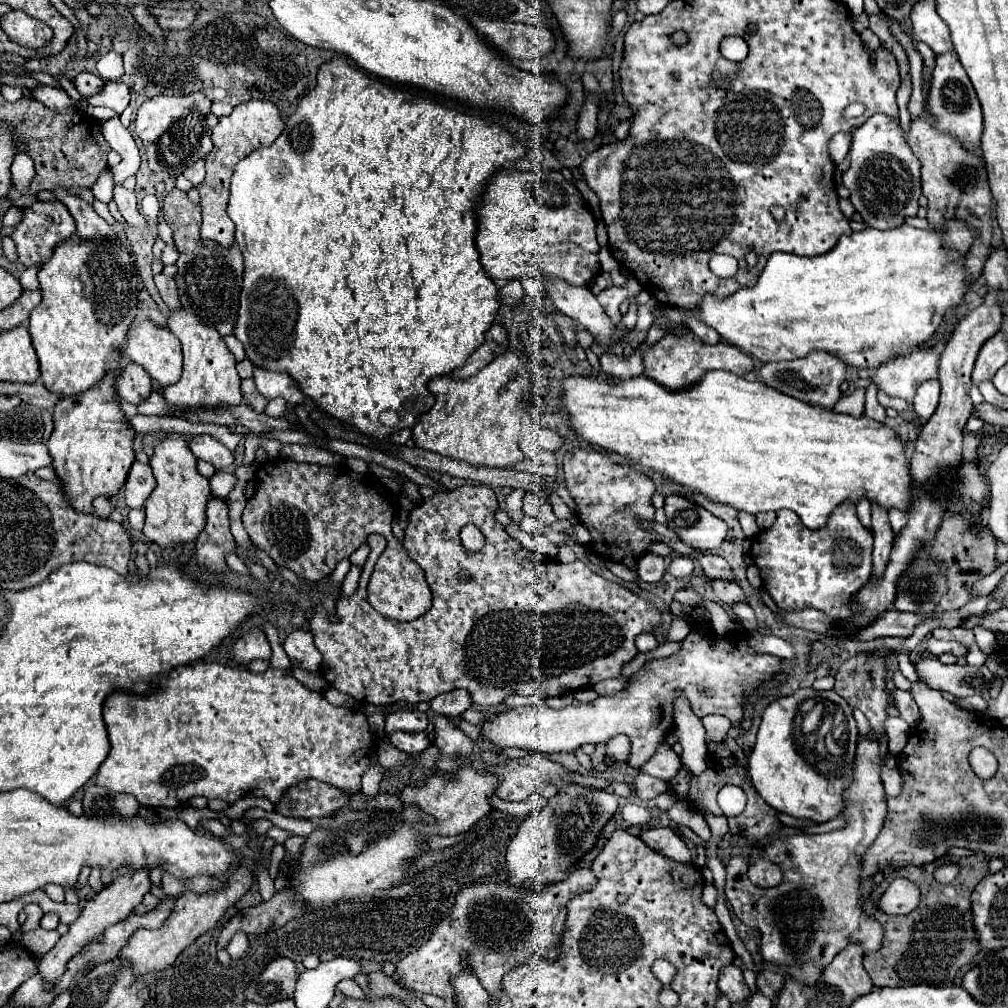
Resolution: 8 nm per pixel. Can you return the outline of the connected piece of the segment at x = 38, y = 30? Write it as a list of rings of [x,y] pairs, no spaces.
[[[9,11],[1,15],[1,27],[7,31],[11,41],[33,49],[47,45],[53,37],[53,31],[43,21],[33,19],[23,11]]]

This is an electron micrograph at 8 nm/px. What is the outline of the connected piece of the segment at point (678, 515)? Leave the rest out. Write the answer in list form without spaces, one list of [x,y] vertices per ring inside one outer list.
[[[669,495],[663,509],[669,529],[673,529],[685,545],[697,551],[717,549],[727,535],[727,525],[719,517],[703,507],[695,507],[687,497]]]

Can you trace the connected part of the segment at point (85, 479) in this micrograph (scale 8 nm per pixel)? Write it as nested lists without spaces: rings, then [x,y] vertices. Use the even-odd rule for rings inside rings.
[[[117,371],[107,373],[97,387],[73,397],[63,397],[53,409],[55,429],[47,441],[49,455],[53,457],[51,469],[61,481],[65,499],[69,499],[69,505],[79,513],[95,513],[95,497],[117,495],[135,461],[135,431],[115,401],[115,377]]]

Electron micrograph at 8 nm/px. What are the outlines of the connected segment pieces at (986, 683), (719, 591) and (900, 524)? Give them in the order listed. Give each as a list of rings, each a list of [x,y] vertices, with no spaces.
[[[921,659],[917,663],[917,671],[921,681],[925,681],[931,689],[949,691],[955,697],[987,695],[993,685],[993,677],[983,677],[977,667],[943,665],[937,659]]]
[[[713,581],[713,593],[719,597],[721,603],[727,603],[727,605],[747,601],[745,591],[737,583],[729,583],[729,581]]]
[[[889,509],[889,523],[893,527],[893,533],[899,533],[907,523],[907,513],[899,509]]]

